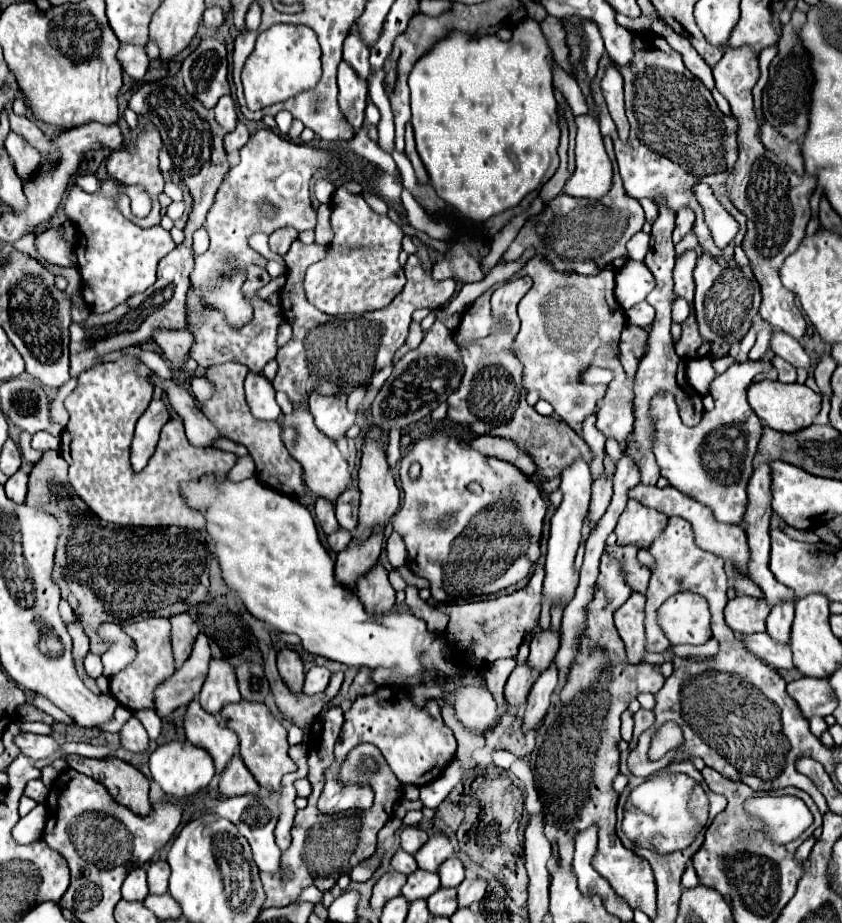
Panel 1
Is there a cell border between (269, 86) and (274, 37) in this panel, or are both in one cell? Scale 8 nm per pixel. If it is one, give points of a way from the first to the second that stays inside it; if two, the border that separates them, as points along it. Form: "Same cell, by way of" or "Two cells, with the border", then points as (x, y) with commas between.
Same cell, by way of (272, 62)

